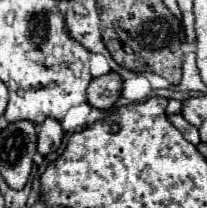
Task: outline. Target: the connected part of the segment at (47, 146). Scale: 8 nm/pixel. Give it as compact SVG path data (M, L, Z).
M45 119L39 125L39 153L41 155L49 155L51 151L55 151L61 145L63 139L63 127L57 119Z

